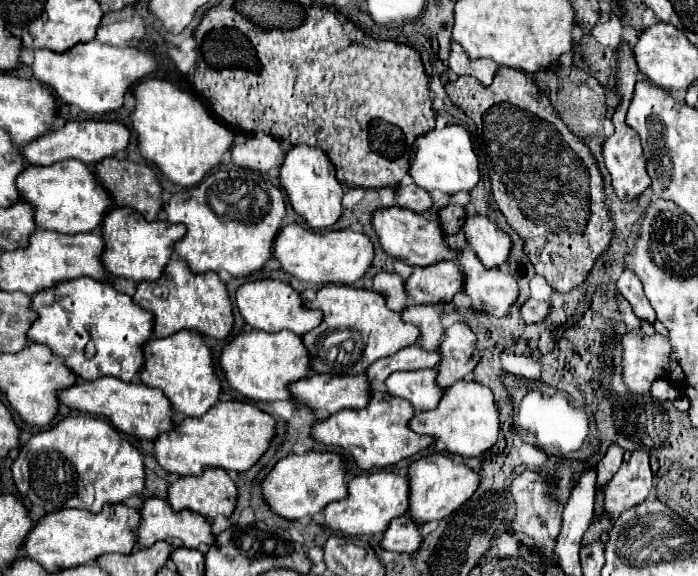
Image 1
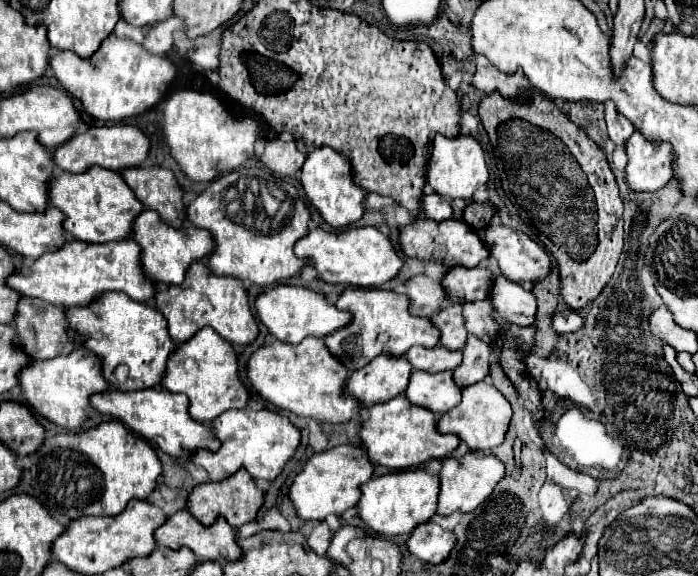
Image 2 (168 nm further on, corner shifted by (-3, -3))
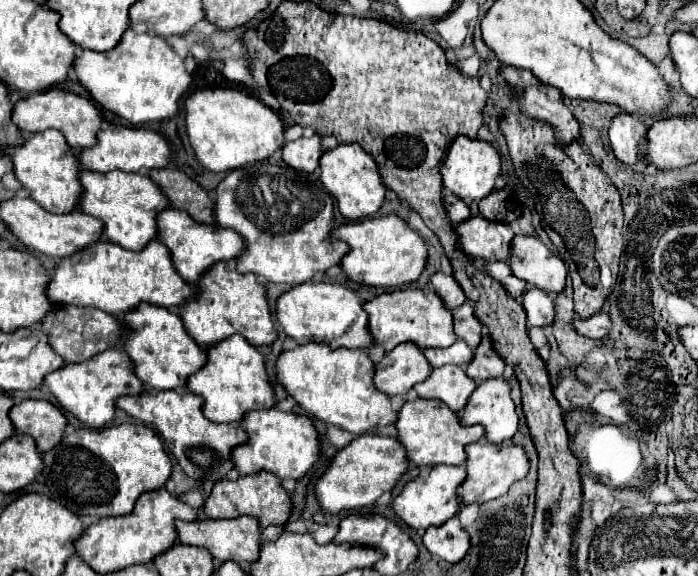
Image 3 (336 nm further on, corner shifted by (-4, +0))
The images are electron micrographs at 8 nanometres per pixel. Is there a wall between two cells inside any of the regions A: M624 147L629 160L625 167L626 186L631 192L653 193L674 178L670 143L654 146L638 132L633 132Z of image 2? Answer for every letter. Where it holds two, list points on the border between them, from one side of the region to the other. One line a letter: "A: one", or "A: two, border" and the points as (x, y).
A: one

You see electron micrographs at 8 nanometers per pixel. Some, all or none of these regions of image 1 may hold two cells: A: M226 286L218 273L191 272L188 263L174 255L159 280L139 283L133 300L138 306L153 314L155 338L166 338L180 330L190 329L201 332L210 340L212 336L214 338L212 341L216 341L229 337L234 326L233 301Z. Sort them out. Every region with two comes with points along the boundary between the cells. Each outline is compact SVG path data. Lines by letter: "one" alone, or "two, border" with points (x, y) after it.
A: one

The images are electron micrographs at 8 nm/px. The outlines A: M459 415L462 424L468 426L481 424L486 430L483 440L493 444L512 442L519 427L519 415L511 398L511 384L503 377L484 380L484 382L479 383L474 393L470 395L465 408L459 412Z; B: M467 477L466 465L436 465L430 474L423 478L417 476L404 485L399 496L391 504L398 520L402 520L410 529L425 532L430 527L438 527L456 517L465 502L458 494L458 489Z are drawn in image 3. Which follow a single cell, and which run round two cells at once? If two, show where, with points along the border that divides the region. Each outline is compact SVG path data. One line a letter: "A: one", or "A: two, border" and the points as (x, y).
A: one
B: one

